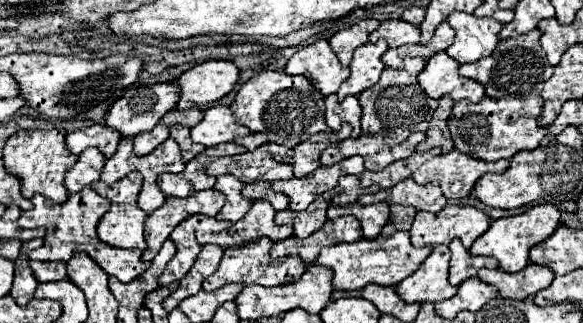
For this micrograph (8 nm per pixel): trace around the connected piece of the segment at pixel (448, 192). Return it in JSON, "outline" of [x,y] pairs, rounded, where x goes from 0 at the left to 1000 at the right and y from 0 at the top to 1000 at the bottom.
{"outline":[[[774,464],[767,477],[753,477],[736,502],[729,502],[708,539],[708,557],[715,570],[732,570],[750,557],[760,607],[770,619],[784,619],[801,607],[804,588],[832,533],[866,533],[870,514],[873,514],[873,495],[832,502],[832,495],[808,489],[801,477],[791,477],[784,464]]]}

